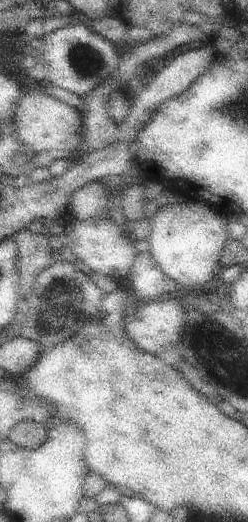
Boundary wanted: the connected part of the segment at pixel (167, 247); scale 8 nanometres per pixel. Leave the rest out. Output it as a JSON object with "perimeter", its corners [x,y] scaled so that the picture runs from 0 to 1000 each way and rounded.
{"perimeter":[[[819,383],[665,393],[609,420],[601,483],[661,525],[714,538],[734,556],[802,556],[827,540],[891,521],[887,494],[931,456],[915,439],[919,414],[859,402]]]}

